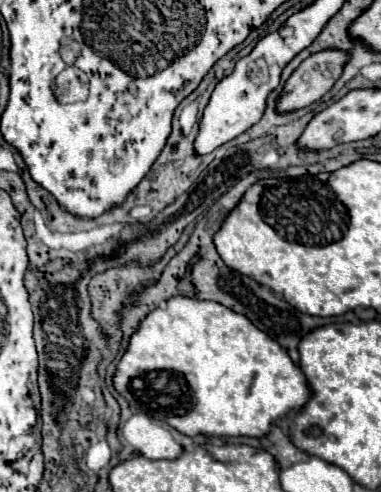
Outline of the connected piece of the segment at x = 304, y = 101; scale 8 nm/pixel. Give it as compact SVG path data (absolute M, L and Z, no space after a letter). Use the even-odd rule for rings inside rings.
M328 48L306 58L284 86L284 94L278 102L280 112L292 112L320 100L342 76L350 54L338 48Z

